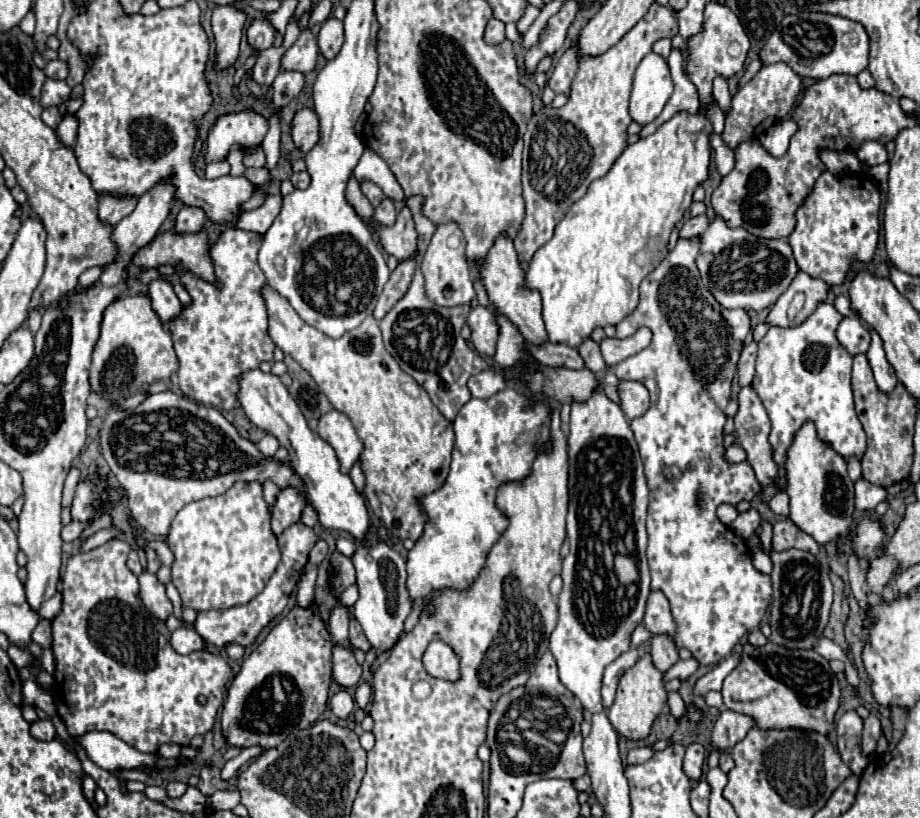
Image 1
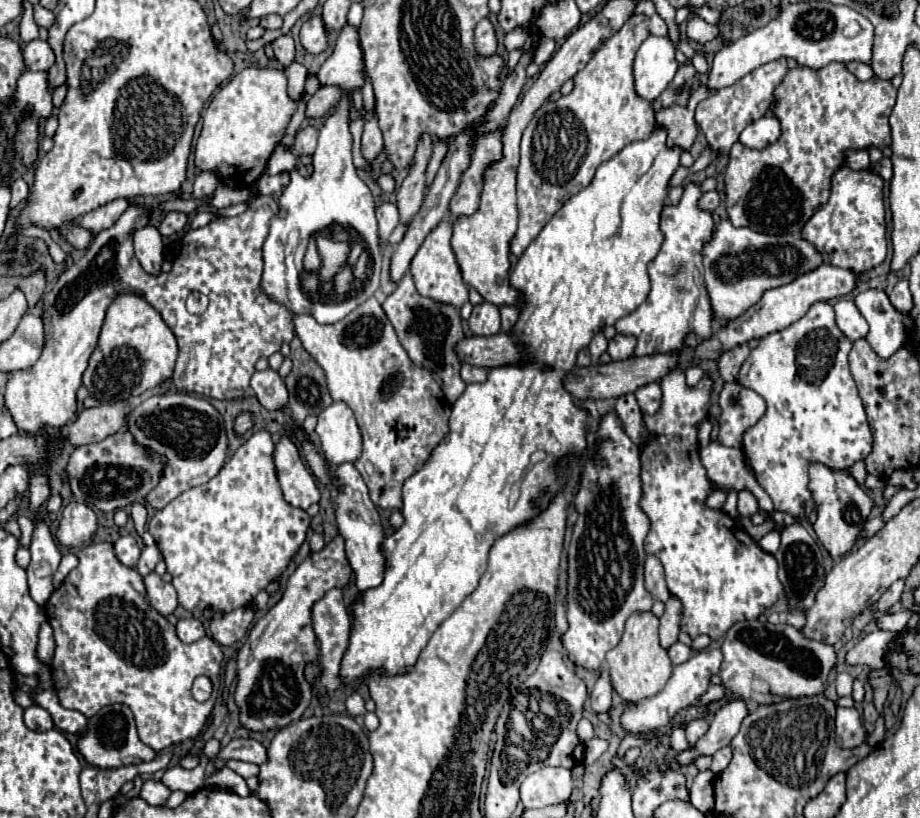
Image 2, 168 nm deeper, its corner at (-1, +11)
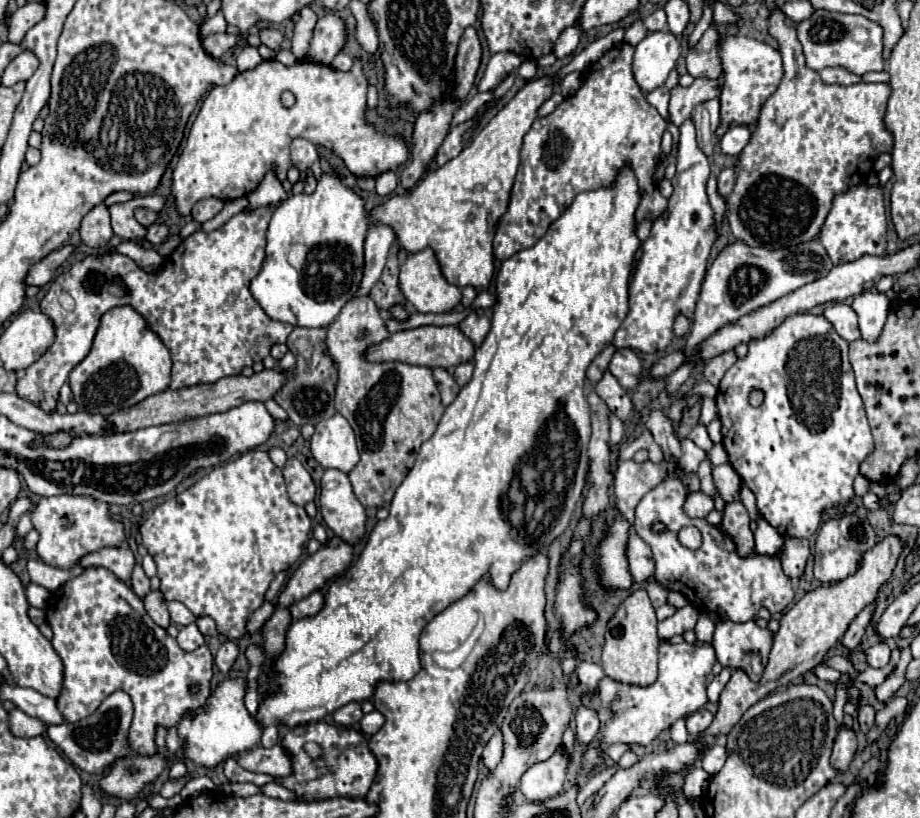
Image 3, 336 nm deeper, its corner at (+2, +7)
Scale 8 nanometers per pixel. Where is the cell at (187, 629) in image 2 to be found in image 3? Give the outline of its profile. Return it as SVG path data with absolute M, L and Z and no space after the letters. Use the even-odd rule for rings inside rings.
M188 624L188 626L180 628L176 640L178 640L178 646L180 646L182 650L186 650L186 652L192 652L192 650L196 650L198 646L204 644L204 636L200 634L200 630L198 630L196 624Z

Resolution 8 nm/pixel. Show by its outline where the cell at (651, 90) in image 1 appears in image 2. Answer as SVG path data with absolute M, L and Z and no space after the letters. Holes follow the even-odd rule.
M649 36L637 50L633 64L637 94L653 102L673 80L677 66L673 42L663 36Z

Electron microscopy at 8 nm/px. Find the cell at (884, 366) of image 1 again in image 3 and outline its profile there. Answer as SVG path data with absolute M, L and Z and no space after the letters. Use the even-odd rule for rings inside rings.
M862 292L854 296L852 308L858 314L858 326L860 326L862 338L868 342L878 340L886 322L890 298L880 292Z

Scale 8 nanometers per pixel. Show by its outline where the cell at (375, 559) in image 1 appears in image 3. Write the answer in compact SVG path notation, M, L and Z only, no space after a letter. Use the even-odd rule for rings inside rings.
M326 470L320 482L320 512L332 532L356 544L364 534L366 510L354 496L348 476L340 470Z

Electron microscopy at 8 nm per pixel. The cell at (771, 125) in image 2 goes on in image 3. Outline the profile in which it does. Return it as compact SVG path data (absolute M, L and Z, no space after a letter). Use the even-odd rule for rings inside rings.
M730 126L724 134L722 134L722 138L720 138L720 142L718 142L718 146L720 146L720 150L724 152L724 154L728 154L728 156L738 156L742 150L744 150L744 146L750 142L750 130L746 128L746 126Z

